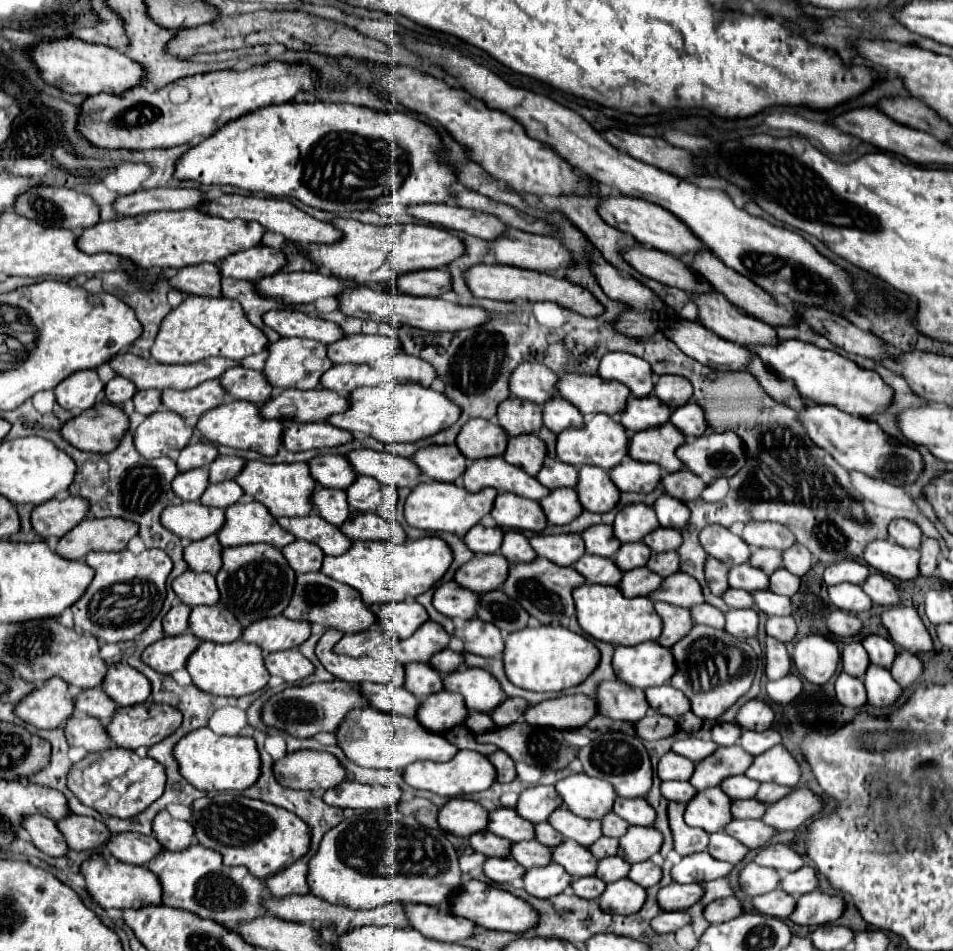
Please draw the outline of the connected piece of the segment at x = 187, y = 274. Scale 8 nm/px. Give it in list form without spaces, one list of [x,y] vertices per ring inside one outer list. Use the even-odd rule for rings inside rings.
[[[216,264],[184,266],[168,278],[170,286],[196,296],[220,296],[220,272]]]

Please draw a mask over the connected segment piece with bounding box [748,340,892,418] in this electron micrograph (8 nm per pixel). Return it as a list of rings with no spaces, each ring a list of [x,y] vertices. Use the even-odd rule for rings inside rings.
[[[780,340],[778,344],[754,344],[748,346],[748,350],[756,354],[774,374],[780,374],[780,378],[794,382],[796,390],[804,400],[832,404],[848,414],[864,418],[874,412],[882,412],[892,400],[892,390],[882,382],[876,372],[864,370],[852,360],[832,350],[822,350],[814,344],[800,340]]]

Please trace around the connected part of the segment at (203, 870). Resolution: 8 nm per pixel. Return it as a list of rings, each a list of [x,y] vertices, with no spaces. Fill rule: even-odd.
[[[190,844],[188,848],[178,852],[162,850],[160,854],[156,854],[156,858],[152,858],[148,868],[160,880],[162,904],[166,906],[194,912],[200,918],[220,922],[226,928],[236,928],[238,922],[252,920],[264,914],[264,908],[260,906],[262,882],[242,866],[234,866],[234,868],[224,866],[224,874],[222,874],[220,854],[200,844]]]

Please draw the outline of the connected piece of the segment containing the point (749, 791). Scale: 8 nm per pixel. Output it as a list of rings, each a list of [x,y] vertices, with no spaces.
[[[730,776],[730,778],[724,778],[724,780],[720,782],[720,788],[722,788],[732,800],[736,800],[736,798],[754,798],[758,786],[760,786],[760,782],[750,780],[750,778],[746,778],[746,776]]]

